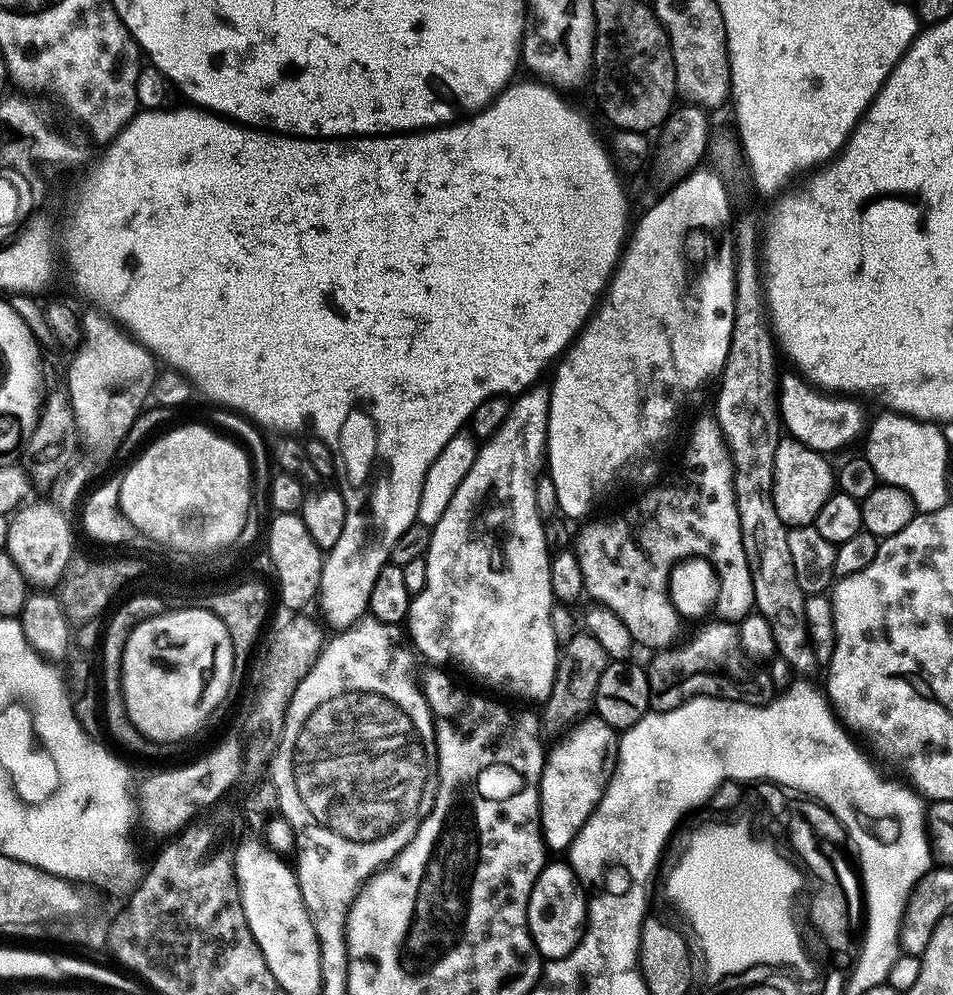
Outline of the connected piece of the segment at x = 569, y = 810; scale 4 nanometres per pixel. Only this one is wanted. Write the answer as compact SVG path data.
M589 715L587 718L581 718L571 725L563 733L564 736L556 745L549 747L546 752L546 759L544 762L544 769L542 770L542 778L540 779L540 808L542 811L542 820L545 825L557 824L560 828L569 828L569 833L575 834L580 831L580 827L591 818L592 812L602 802L602 798L608 790L608 784L612 781L612 775L616 773L616 750L618 747L618 732L608 723L607 719L601 718L600 720L596 716Z

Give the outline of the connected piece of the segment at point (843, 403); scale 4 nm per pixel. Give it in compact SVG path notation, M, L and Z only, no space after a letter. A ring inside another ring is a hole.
M807 383L788 384L780 396L780 412L793 437L818 453L831 454L835 448L848 444L865 427L860 408L852 400L831 400L831 395L813 390Z

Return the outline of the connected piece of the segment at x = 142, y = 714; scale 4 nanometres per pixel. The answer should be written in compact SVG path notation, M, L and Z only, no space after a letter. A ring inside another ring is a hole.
M180 608L177 612L164 612L161 616L152 614L139 622L141 624L127 633L127 637L122 644L122 667L124 666L124 674L122 673L122 699L127 707L129 719L132 720L133 726L140 731L145 740L148 742L157 740L160 744L172 744L175 740L184 740L187 736L194 735L207 722L208 715L227 698L228 687L232 684L232 656L234 657L232 633L228 630L224 632L226 624L215 611L207 612L204 608Z

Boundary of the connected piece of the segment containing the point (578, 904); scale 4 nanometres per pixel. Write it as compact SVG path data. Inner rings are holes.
M545 863L542 871L532 887L530 902L528 903L528 933L536 944L536 951L545 961L563 961L585 939L586 925L589 923L589 897L586 895L585 885L582 883L571 863Z

